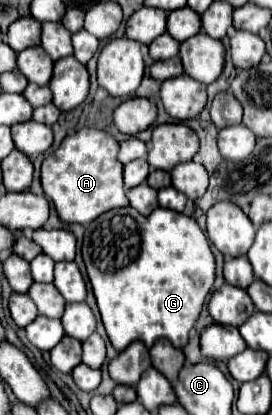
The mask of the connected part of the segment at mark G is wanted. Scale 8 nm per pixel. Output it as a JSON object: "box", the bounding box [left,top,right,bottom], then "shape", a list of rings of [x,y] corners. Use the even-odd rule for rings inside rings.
{"box":[82,205,214,351],"shape":[[[130,205],[112,209],[86,227],[82,257],[102,323],[116,351],[124,351],[132,341],[142,341],[146,347],[152,347],[158,339],[168,339],[178,349],[188,343],[188,333],[214,285],[214,255],[206,235],[192,217],[164,207],[158,207],[150,217],[138,215]]]}

